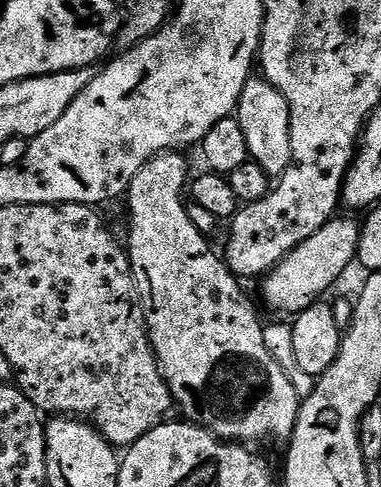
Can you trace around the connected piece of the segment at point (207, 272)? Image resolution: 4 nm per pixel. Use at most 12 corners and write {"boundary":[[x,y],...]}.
{"boundary":[[183,151],[126,193],[126,251],[175,407],[287,441],[302,392],[190,222]]}

